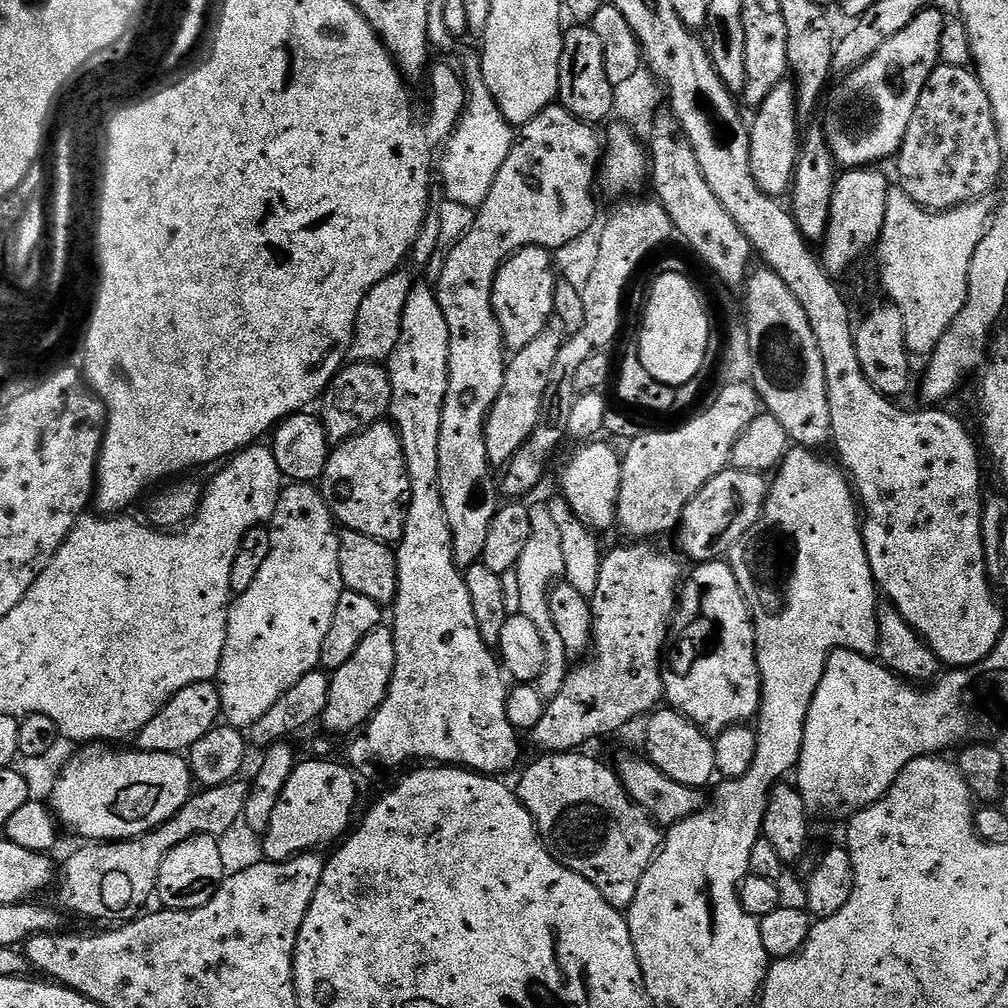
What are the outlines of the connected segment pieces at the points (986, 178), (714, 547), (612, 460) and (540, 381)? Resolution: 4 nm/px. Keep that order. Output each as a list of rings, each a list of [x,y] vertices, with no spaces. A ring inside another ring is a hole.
[[[937,64],[918,98],[918,106],[914,106],[910,126],[906,126],[906,138],[894,160],[900,175],[898,187],[927,212],[948,212],[974,200],[984,200],[987,192],[1000,180],[1004,156],[1006,149],[1000,141],[994,110],[980,77],[968,68]]]
[[[731,466],[718,473],[682,510],[682,518],[675,533],[676,544],[692,559],[693,565],[708,564],[712,560],[724,560],[733,546],[758,522],[768,501],[770,484],[759,472],[743,472]]]
[[[602,440],[581,445],[572,456],[562,474],[561,495],[566,499],[575,516],[590,530],[601,532],[616,521],[616,502],[621,484],[621,457]]]
[[[552,322],[542,330],[542,334],[538,334],[538,338],[522,346],[522,350],[511,353],[504,369],[502,390],[484,423],[489,465],[507,465],[530,438],[530,434],[534,434],[534,426],[538,426],[538,418],[542,414],[546,386],[550,386],[550,370],[554,370],[554,358],[558,358],[558,350],[564,345],[565,339],[564,327],[559,322]]]

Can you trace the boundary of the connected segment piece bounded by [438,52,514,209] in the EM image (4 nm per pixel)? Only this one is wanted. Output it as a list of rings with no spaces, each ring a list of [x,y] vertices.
[[[464,52],[460,56],[460,64],[468,103],[464,105],[463,114],[442,149],[438,160],[438,180],[444,183],[443,195],[447,199],[477,209],[482,202],[486,202],[486,194],[490,194],[490,186],[494,186],[494,178],[498,178],[498,170],[502,170],[502,162],[506,162],[510,154],[514,128],[504,120],[502,110],[495,104],[483,81],[480,56],[476,52]]]

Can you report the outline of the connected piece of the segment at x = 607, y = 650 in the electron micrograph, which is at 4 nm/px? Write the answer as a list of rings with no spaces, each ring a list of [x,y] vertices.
[[[628,542],[625,548],[616,548],[609,556],[607,553],[601,559],[597,589],[590,597],[590,655],[580,662],[585,664],[580,664],[577,668],[575,665],[569,671],[558,698],[544,705],[542,722],[538,722],[538,726],[532,728],[530,739],[534,747],[541,748],[541,753],[574,752],[583,749],[583,744],[626,727],[635,716],[648,711],[651,713],[657,707],[655,704],[665,699],[664,683],[660,678],[660,662],[664,655],[672,617],[676,615],[682,575],[680,576],[680,564],[674,557],[663,556],[658,549],[651,548],[650,545],[648,542]]]

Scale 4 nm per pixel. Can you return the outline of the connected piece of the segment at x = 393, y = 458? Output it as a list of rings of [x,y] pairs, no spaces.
[[[391,423],[371,424],[357,436],[339,441],[328,453],[326,470],[318,487],[333,517],[347,531],[389,546],[404,537],[410,493],[400,436]]]

